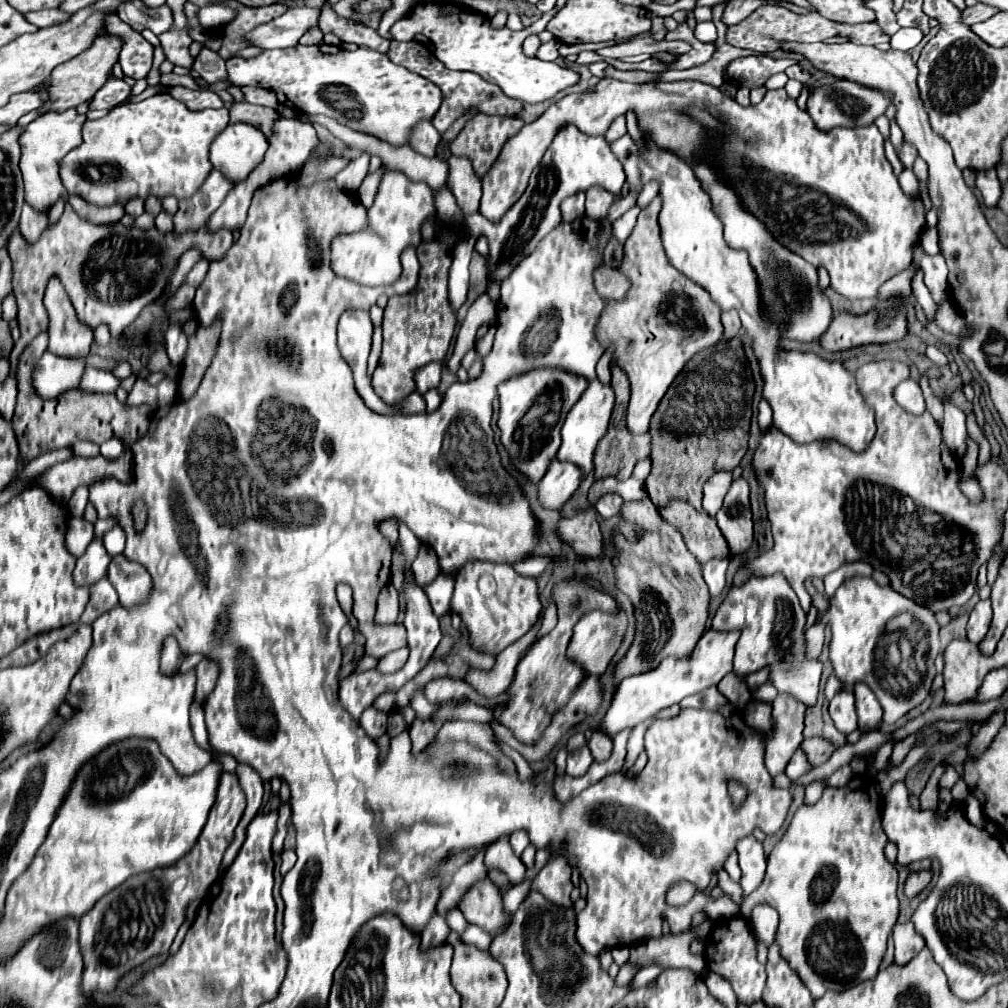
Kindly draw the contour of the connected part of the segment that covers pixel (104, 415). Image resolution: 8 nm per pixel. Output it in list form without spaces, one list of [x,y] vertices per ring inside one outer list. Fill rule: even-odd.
[[[47,331],[37,335],[25,347],[17,369],[19,395],[17,395],[15,415],[13,415],[13,431],[19,441],[19,451],[25,463],[45,451],[71,447],[77,441],[91,441],[101,445],[109,437],[121,437],[125,443],[131,445],[133,441],[137,441],[147,433],[153,409],[149,405],[137,405],[137,407],[121,405],[115,393],[87,393],[81,389],[73,389],[61,393],[55,399],[37,397],[37,391],[33,389],[33,365],[47,351],[47,343],[49,343],[47,339],[49,339]]]

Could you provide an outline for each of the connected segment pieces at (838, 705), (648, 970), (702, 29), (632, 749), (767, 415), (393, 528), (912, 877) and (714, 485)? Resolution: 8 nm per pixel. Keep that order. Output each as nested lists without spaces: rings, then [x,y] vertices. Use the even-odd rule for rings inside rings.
[[[841,687],[835,697],[829,703],[829,713],[831,719],[835,721],[835,727],[849,735],[851,731],[857,729],[857,709],[855,709],[855,695],[849,687]]]
[[[643,967],[641,971],[637,971],[637,975],[635,975],[633,981],[629,983],[629,987],[635,991],[635,989],[639,989],[639,987],[649,985],[661,971],[663,971],[661,967]]]
[[[697,22],[694,35],[703,43],[714,42],[717,39],[717,29],[713,22]]]
[[[645,721],[645,723],[641,723],[641,725],[637,725],[635,729],[633,729],[633,733],[631,733],[631,737],[629,737],[629,745],[627,745],[627,755],[625,755],[625,763],[623,763],[623,767],[621,767],[621,775],[625,775],[627,773],[627,769],[635,763],[635,759],[637,759],[637,755],[643,751],[643,735],[645,735],[645,731],[647,731],[647,727],[651,725],[651,721]]]
[[[761,399],[757,411],[759,411],[759,415],[757,415],[757,417],[759,417],[759,427],[761,427],[761,429],[769,429],[769,425],[773,425],[769,403],[765,403],[765,399]]]
[[[381,521],[379,529],[387,537],[387,541],[391,541],[391,545],[397,541],[397,523],[395,521]]]
[[[911,871],[903,883],[903,893],[907,897],[915,897],[927,883],[931,881],[931,871]]]
[[[715,473],[703,487],[703,509],[709,513],[709,517],[715,517],[715,513],[721,509],[723,497],[729,491],[731,485],[731,473]]]

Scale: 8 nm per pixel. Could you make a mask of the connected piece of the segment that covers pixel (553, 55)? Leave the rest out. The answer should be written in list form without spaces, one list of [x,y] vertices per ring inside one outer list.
[[[552,39],[549,42],[542,43],[539,48],[539,53],[537,57],[543,59],[543,61],[555,61],[559,57],[559,48],[562,43],[557,41],[557,39]]]

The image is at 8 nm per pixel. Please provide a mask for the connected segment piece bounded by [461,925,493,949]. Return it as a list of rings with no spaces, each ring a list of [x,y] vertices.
[[[471,925],[463,935],[461,935],[461,941],[467,941],[467,943],[473,943],[473,945],[477,945],[479,949],[489,949],[489,945],[491,945],[491,941],[493,941],[493,937],[491,935],[487,935],[485,931],[481,931],[479,927],[475,927],[475,925]]]

